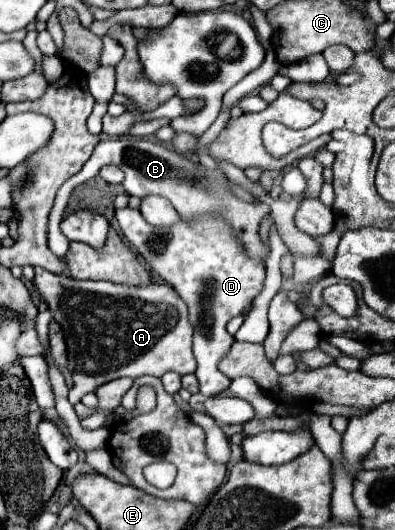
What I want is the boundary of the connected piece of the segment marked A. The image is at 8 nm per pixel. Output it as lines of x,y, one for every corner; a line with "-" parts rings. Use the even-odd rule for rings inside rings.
35,267
35,287
45,299
53,319
61,325
65,333
69,371
73,375
75,387
69,391
69,403
75,405
85,393
95,391
99,385
113,381
117,377
137,379
141,375
161,377
167,371
179,375
195,373
195,357
191,351
191,327
187,319
185,303
175,295
175,291
165,283
149,285
121,285
111,281
79,281
73,277
51,273
43,267

